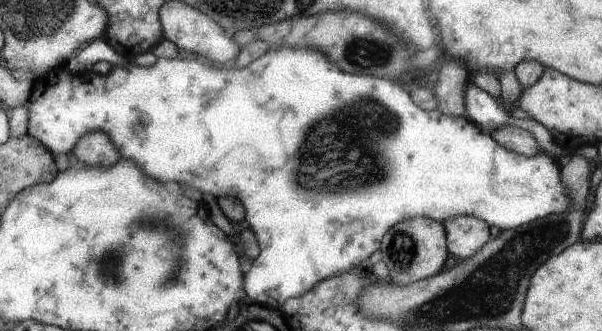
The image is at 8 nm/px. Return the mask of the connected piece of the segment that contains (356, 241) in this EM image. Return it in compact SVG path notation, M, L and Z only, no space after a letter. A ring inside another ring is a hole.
M277 46L277 49L268 49L261 57L241 69L237 69L237 67L219 69L217 66L205 65L198 59L177 59L176 57L173 59L157 58L153 65L148 67L135 65L131 60L126 60L123 67L111 65L111 69L105 74L95 74L90 70L77 75L75 72L65 72L63 67L52 68L35 81L31 95L23 107L27 109L26 134L44 144L54 156L66 155L72 151L72 147L76 145L80 137L83 137L83 134L88 134L89 131L104 131L115 144L116 150L120 152L120 157L131 159L133 163L137 164L137 167L141 167L141 171L145 171L145 175L151 175L161 181L185 183L189 187L199 189L201 193L205 191L215 197L219 197L219 195L237 197L245 207L245 217L241 225L249 223L251 231L255 233L257 239L261 239L261 243L259 243L261 251L255 259L251 260L251 267L245 273L244 291L251 303L271 310L279 311L283 302L289 298L301 297L323 279L348 272L349 269L357 270L357 265L361 261L365 261L375 249L380 248L380 241L384 234L403 219L424 217L437 221L437 223L443 223L449 218L456 218L457 215L469 215L469 217L481 219L483 223L488 223L489 227L495 225L502 230L524 226L525 223L545 219L549 215L561 215L563 211L569 211L569 207L573 207L569 189L562 182L561 161L554 160L545 152L527 156L509 151L464 116L443 115L437 109L429 111L419 109L397 83L393 83L387 78L349 75L348 72L341 71L324 52L307 49L307 47L293 49ZM379 135L385 137L383 139L385 145L381 149L375 149L371 143Z

